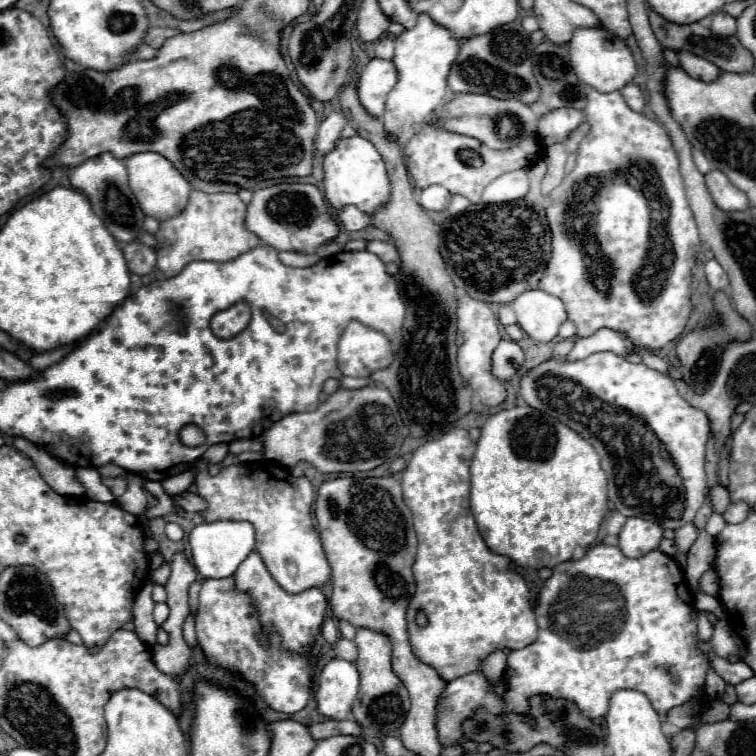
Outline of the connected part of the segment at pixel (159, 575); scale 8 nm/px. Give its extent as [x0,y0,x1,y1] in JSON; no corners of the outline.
[151,563,171,585]

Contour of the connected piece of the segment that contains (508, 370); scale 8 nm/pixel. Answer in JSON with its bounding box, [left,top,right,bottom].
[491,341,523,381]

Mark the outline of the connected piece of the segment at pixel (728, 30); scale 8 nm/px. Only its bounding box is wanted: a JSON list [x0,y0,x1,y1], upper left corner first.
[711,11,737,37]

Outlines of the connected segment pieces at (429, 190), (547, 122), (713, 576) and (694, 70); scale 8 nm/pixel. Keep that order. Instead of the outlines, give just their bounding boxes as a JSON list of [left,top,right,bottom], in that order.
[[419,185,451,211],[539,109,583,145],[699,571,719,595],[677,51,719,81]]

